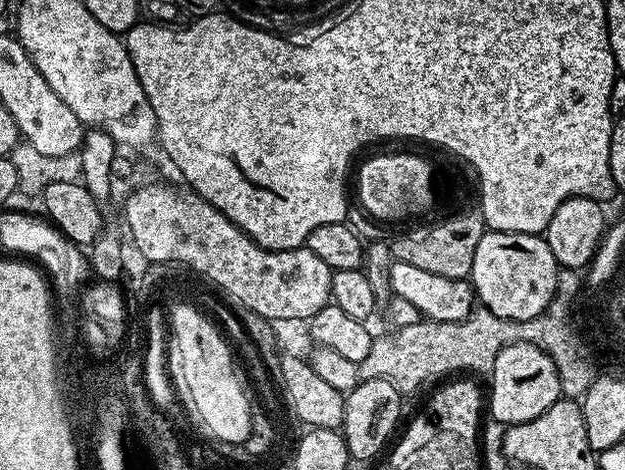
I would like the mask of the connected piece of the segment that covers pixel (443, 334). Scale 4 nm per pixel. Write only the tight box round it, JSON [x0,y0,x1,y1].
[358,307,550,396]

